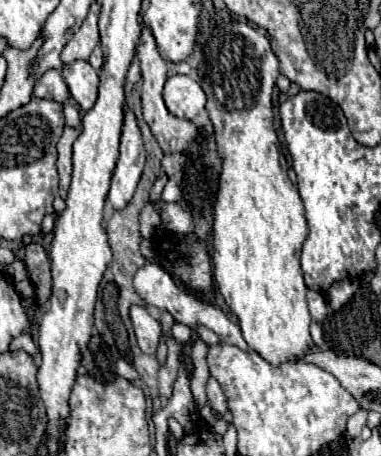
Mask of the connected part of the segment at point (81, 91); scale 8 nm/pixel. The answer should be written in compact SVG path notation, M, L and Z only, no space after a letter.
M79 60L63 66L61 74L81 110L89 110L97 100L99 74L95 72L95 68L87 60Z

